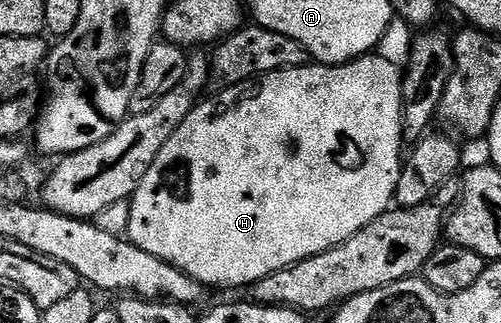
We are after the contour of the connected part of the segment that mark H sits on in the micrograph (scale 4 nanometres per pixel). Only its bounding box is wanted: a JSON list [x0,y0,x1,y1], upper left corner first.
[125,52,405,288]

